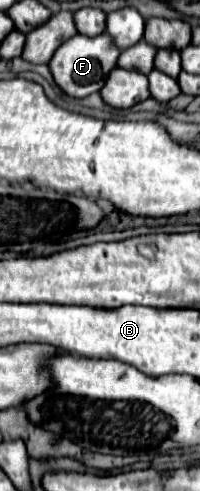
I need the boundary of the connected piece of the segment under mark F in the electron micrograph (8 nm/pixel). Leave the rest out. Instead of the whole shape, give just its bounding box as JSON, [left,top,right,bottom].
[49,32,121,98]

